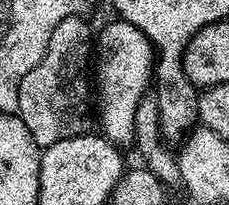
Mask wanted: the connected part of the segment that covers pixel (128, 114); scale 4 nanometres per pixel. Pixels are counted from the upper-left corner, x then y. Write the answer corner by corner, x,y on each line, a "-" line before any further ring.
139,29
133,30
107,30
107,34
98,31
103,38
103,66
94,63
93,82
97,87
97,126
103,137
115,146
127,148
134,143
134,120
136,119
137,106
144,93
149,90
153,82
153,47

